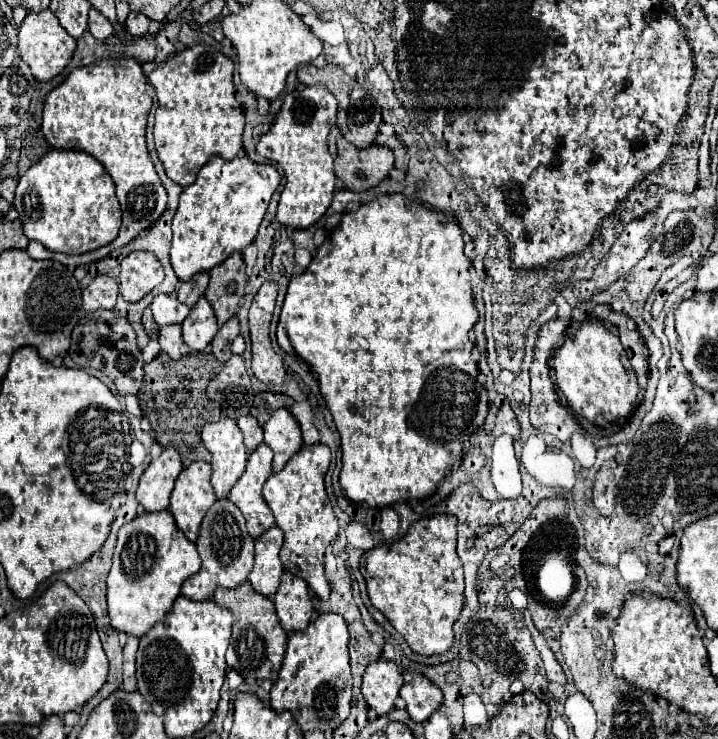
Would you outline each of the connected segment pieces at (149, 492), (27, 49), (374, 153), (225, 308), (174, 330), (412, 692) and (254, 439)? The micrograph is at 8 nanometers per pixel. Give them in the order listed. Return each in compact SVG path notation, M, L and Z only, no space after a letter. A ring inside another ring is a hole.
M164 448L162 454L148 464L136 490L136 498L146 512L160 512L168 508L170 492L180 472L182 460L174 448Z
M52 10L42 12L28 12L22 24L18 26L18 50L22 60L32 68L32 74L36 80L44 82L60 74L66 64L72 58L72 52L76 48L76 40L58 24L58 18Z
M336 126L330 130L330 146L336 162L336 176L342 180L344 188L352 192L364 192L378 186L394 168L394 154L390 148L374 144L366 150L358 150L344 140Z
M234 252L232 256L228 256L228 260L210 270L210 284L204 296L214 308L218 326L222 326L228 318L236 314L236 308L244 298L246 280L246 264L240 252Z
M170 324L168 328L160 328L160 338L158 338L160 346L162 346L162 352L166 352L170 358L178 360L182 356L182 332L180 332L180 326L176 324Z
M404 672L404 686L400 696L406 702L406 710L414 722L426 722L440 706L442 692L426 676Z
M240 416L238 418L238 426L240 426L242 434L244 434L246 448L252 452L262 442L262 436L264 436L262 426L258 424L258 420L254 416Z

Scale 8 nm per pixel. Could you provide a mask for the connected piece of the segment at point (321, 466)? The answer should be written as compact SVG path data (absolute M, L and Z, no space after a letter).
M304 444L286 462L286 466L282 468L282 472L280 474L278 472L272 474L266 480L266 484L264 484L264 500L270 506L270 510L274 512L276 526L280 526L282 532L284 532L284 546L280 550L280 560L282 560L282 564L284 564L286 570L290 570L296 576L304 578L320 600L326 600L330 596L330 586L328 586L328 582L324 578L324 560L322 560L324 558L324 550L326 550L326 546L338 534L338 520L336 520L336 516L332 512L330 500L328 500L326 490L324 490L324 476L326 476L328 466L330 466L330 448L326 444L312 444L312 446Z

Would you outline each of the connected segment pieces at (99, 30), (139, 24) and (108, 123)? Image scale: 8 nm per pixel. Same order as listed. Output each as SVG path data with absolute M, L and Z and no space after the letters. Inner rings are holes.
M90 8L90 18L88 18L88 30L96 40L104 40L108 36L112 36L114 32L114 24L110 24L110 20L106 16L102 16L100 12L96 12L94 8Z
M130 12L128 20L126 20L126 30L128 30L132 36L144 36L144 34L148 34L148 30L150 30L150 18L146 18L146 16L140 14L140 12Z
M102 60L72 70L66 80L54 88L44 100L42 132L50 146L82 150L92 154L112 176L116 184L116 196L122 208L122 228L116 240L104 248L68 256L60 252L48 252L40 242L28 244L28 254L34 260L56 260L64 266L80 266L96 262L108 256L112 250L134 240L140 230L150 228L166 210L166 190L156 174L154 162L146 148L146 116L150 112L152 98L148 96L148 82L142 66L134 60Z

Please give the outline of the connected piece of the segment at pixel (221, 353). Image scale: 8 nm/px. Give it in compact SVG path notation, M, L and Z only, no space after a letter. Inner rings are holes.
M234 316L234 318L228 320L228 322L218 330L218 334L214 336L214 340L212 340L212 354L214 354L220 362L226 362L226 360L232 356L230 344L232 344L232 340L234 340L238 334L240 334L240 326L238 326L238 318Z

